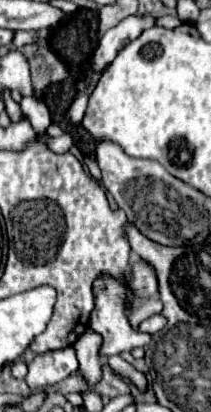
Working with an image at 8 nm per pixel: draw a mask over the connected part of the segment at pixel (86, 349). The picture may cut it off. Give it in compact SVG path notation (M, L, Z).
M94 331L84 333L84 335L74 343L76 357L78 357L78 363L80 363L78 373L82 375L82 379L84 379L88 385L96 385L96 383L102 379L104 359L102 359L102 355L100 355L100 347L102 347L102 337L100 337L98 333L94 333Z

